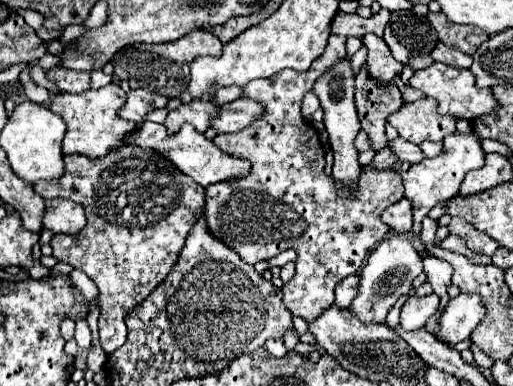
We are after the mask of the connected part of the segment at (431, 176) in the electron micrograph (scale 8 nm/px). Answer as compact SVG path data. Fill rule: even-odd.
M474 130L454 132L442 140L442 152L438 156L412 164L408 172L402 172L402 182L406 186L406 198L412 204L412 208L418 212L418 220L414 220L414 224L412 224L412 236L420 236L422 218L430 212L430 208L456 196L464 176L470 170L484 166L484 156L486 156L486 152L482 150L482 138Z

